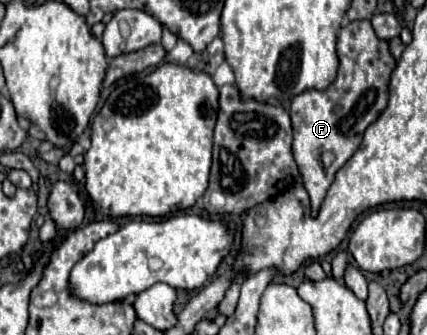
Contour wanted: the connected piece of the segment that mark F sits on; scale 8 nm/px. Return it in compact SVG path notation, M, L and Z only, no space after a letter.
M369 19L351 21L341 27L337 37L339 73L337 79L323 91L309 89L291 101L293 149L303 183L311 197L313 215L317 215L323 195L327 193L335 171L359 149L363 131L387 107L389 77L395 69L395 59L389 51L389 41L379 39Z

